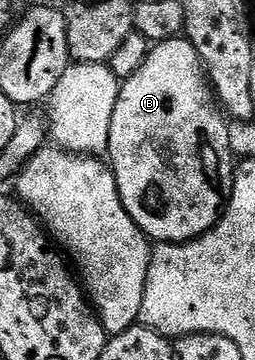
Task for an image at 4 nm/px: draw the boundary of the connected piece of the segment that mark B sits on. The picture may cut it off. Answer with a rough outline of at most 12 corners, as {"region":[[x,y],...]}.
{"region":[[185,37],[119,86],[108,148],[151,240],[189,243],[233,189],[228,119]]}

